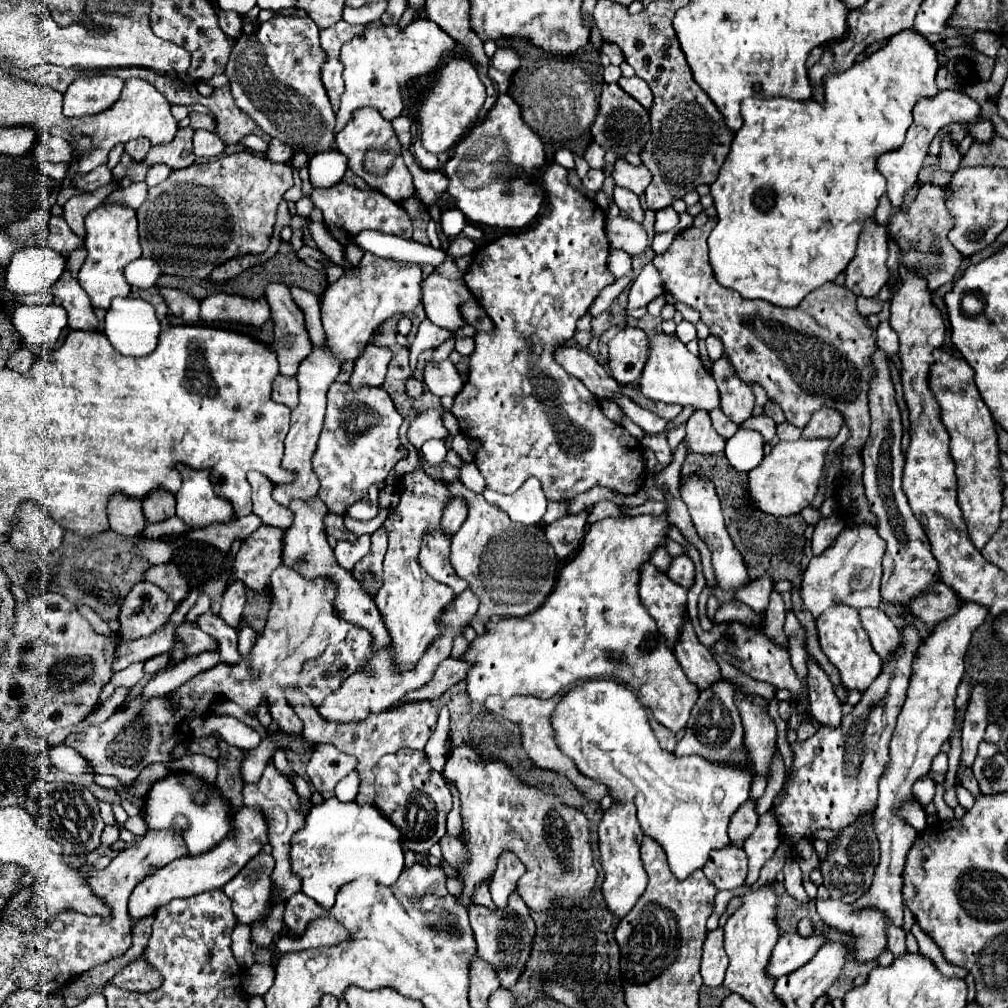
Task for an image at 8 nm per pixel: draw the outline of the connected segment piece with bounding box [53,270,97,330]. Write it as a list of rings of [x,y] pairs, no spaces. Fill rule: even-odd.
[[[65,270],[59,278],[59,282],[53,288],[55,300],[61,302],[61,306],[69,314],[69,326],[73,330],[97,330],[97,318],[93,314],[93,306],[89,302],[89,296],[77,282],[77,276],[71,270]]]

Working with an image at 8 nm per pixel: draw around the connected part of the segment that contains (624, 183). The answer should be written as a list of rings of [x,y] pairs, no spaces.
[[[621,158],[615,162],[611,176],[613,176],[615,186],[629,188],[631,192],[635,192],[639,196],[645,192],[645,188],[651,182],[651,172],[645,166],[633,166]]]

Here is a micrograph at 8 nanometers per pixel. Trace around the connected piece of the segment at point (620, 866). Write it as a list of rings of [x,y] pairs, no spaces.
[[[613,802],[611,808],[603,814],[603,820],[599,824],[599,850],[601,850],[601,864],[605,870],[603,880],[603,896],[607,902],[607,908],[623,918],[637,902],[637,898],[643,894],[647,886],[647,874],[643,870],[643,862],[639,856],[639,844],[643,840],[641,826],[637,822],[637,810],[631,802],[619,804]]]

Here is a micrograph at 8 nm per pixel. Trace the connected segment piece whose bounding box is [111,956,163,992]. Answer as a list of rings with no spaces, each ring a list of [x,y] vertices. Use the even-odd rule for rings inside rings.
[[[141,956],[139,960],[135,960],[133,964],[125,966],[121,972],[117,972],[117,976],[111,980],[113,984],[127,988],[127,990],[139,990],[139,992],[149,992],[161,986],[161,976],[151,970],[145,962],[145,958]]]

